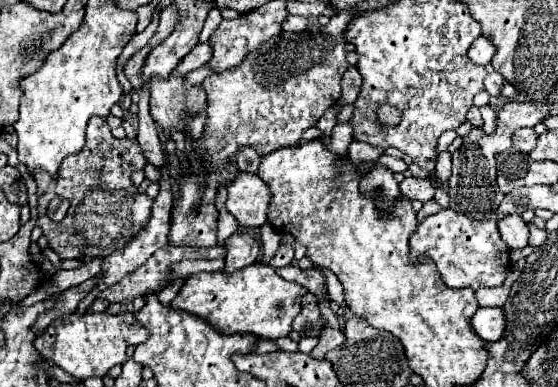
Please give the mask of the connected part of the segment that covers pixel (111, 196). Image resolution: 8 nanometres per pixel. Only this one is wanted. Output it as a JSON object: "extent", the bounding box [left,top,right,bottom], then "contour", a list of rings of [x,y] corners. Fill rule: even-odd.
{"extent":[35,116,153,260],"contour":[[[93,116],[87,124],[85,146],[81,148],[81,152],[63,160],[63,164],[59,168],[61,170],[59,180],[51,180],[45,172],[35,172],[35,180],[37,180],[37,186],[39,186],[39,190],[37,190],[37,194],[39,194],[37,226],[43,230],[43,236],[49,240],[49,246],[61,256],[61,260],[79,258],[79,256],[107,258],[111,252],[117,252],[117,250],[125,248],[127,242],[131,242],[129,238],[133,238],[141,230],[141,226],[149,220],[151,206],[153,206],[153,198],[149,198],[147,194],[139,194],[137,186],[131,182],[131,174],[135,170],[141,170],[143,166],[145,166],[145,156],[143,156],[139,144],[129,140],[129,138],[125,138],[125,140],[113,138],[107,122],[99,116]],[[55,196],[71,200],[67,216],[61,222],[53,222],[47,216],[47,204]]]}

